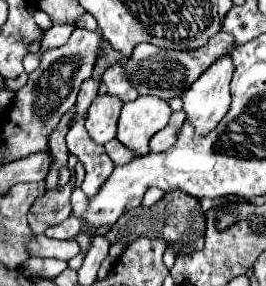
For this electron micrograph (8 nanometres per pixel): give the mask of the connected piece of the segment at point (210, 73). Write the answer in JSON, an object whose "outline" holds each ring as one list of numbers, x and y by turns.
{"outline":[[225,54,223,58,213,62,185,92,183,110,187,114,187,122,191,122,199,134,213,130,227,114,231,104,231,78,233,60,231,54]]}

